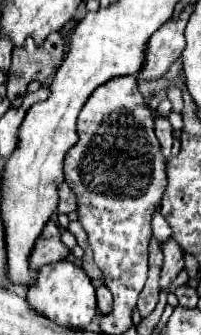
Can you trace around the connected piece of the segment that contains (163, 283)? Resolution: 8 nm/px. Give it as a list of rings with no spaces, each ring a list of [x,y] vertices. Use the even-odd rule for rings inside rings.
[[[172,239],[162,245],[162,251],[164,251],[164,265],[162,265],[162,275],[160,275],[160,291],[166,291],[168,285],[176,279],[176,275],[184,267],[184,253],[178,247],[178,243],[174,243]]]

